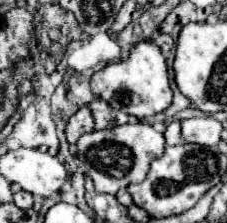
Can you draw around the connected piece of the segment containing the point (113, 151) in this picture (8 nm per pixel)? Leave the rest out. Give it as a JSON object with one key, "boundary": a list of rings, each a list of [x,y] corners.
{"boundary":[[[127,123],[113,129],[85,133],[77,141],[77,161],[85,173],[93,179],[97,193],[115,195],[119,189],[125,189],[131,183],[141,183],[149,171],[149,163],[161,157],[165,151],[165,137],[161,131],[147,123]]]}

